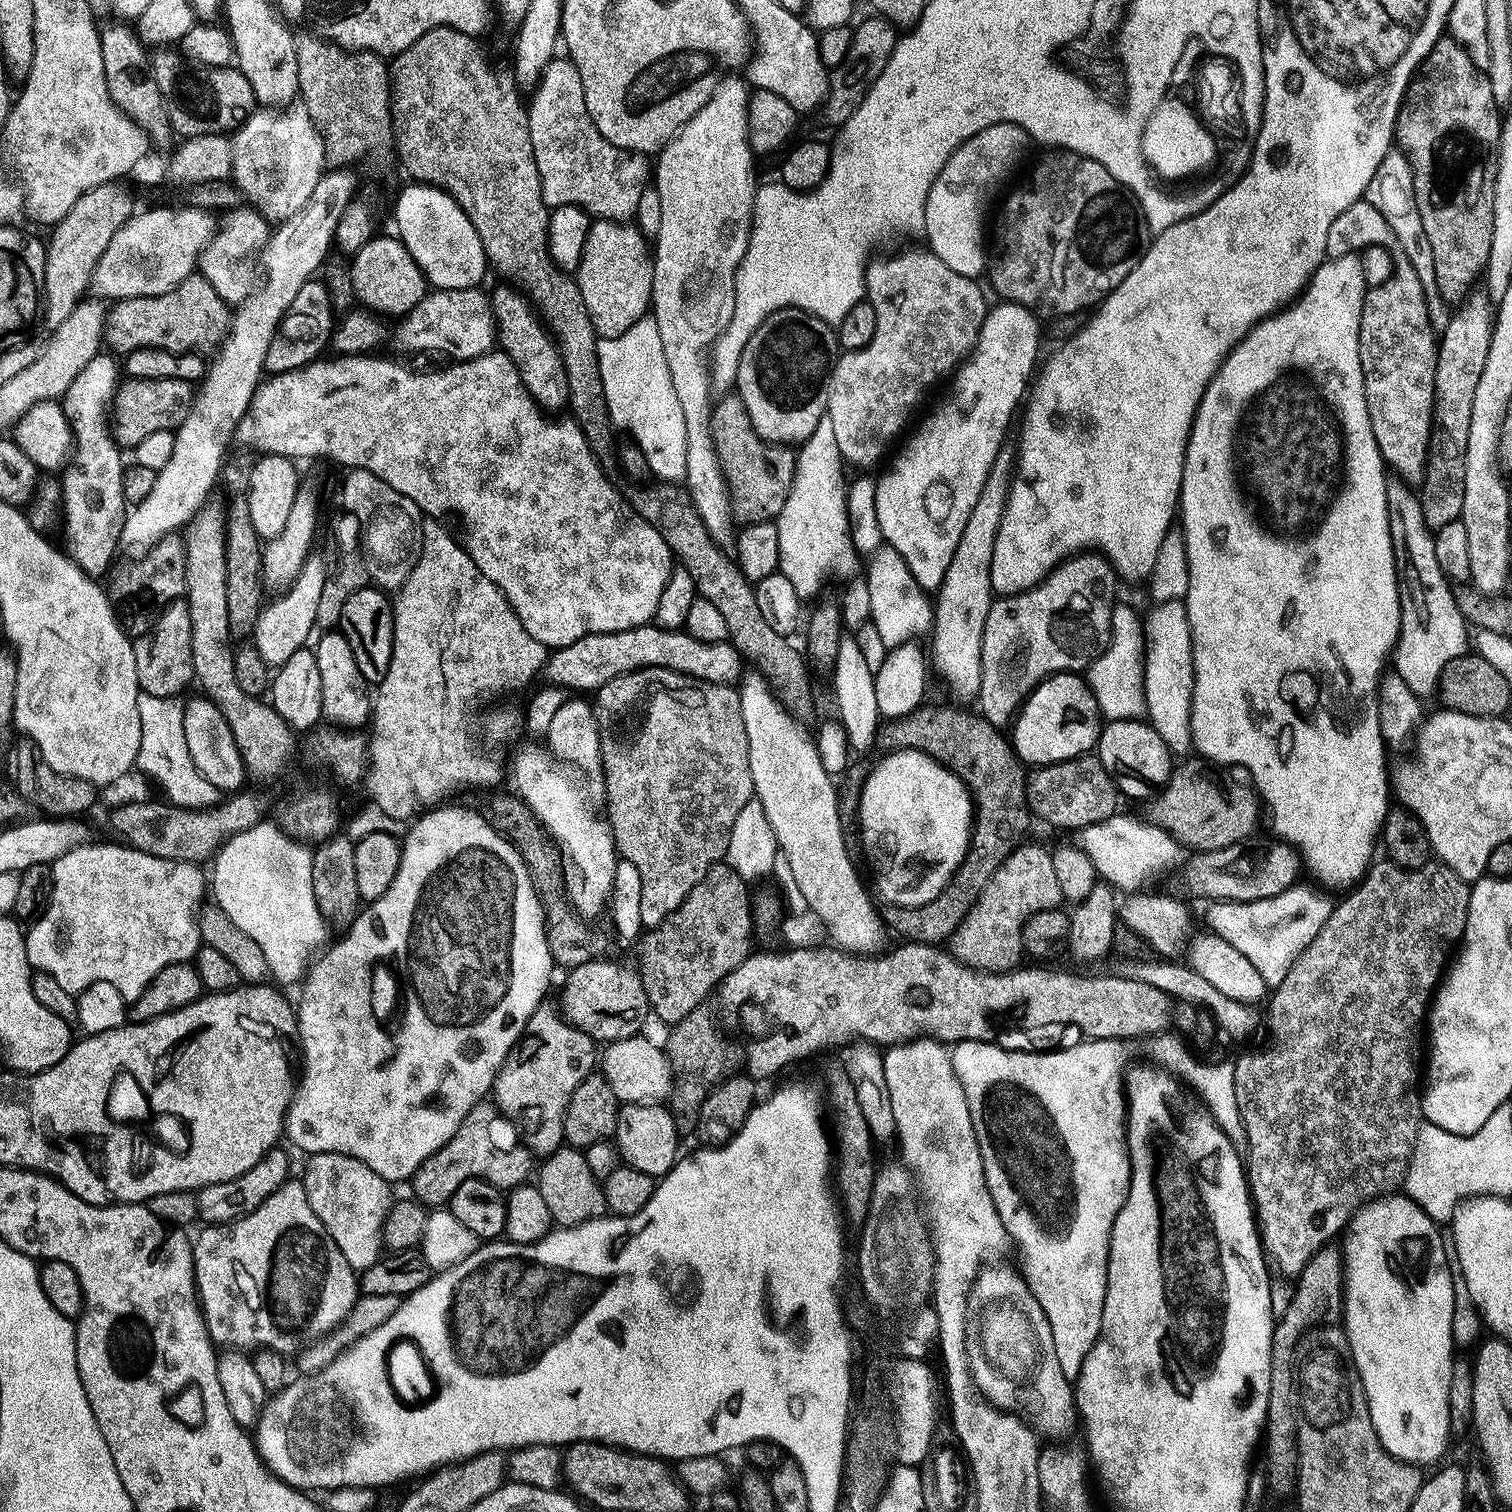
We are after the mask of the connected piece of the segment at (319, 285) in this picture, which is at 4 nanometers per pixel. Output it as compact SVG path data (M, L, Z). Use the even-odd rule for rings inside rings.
M323 279L308 280L298 294L294 294L294 302L284 312L280 325L276 327L274 338L270 338L270 350L266 350L265 373L275 374L305 368L321 355L325 347L329 347L334 331L334 311L327 294Z

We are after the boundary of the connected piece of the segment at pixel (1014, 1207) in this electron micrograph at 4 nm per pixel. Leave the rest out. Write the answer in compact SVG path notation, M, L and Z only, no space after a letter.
M1088 1038L1083 1042L1085 1044L1076 1044L1073 1048L1062 1049L1061 1052L1007 1052L1006 1049L999 1048L999 1043L982 1040L967 1040L965 1044L955 1045L954 1048L958 1082L962 1082L962 1090L970 1106L970 1118L974 1122L978 1146L982 1150L986 1182L994 1198L998 1218L1002 1218L1002 1226L1006 1226L1009 1241L1024 1255L1022 1275L1027 1281L1028 1289L1034 1294L1034 1298L1038 1298L1050 1322L1050 1334L1054 1334L1054 1350L1058 1353L1062 1374L1066 1374L1066 1378L1073 1382L1080 1377L1082 1362L1086 1362L1086 1354L1090 1354L1094 1342L1100 1336L1102 1310L1106 1302L1108 1285L1110 1234L1128 1197L1132 1177L1132 1162L1128 1159L1126 1139L1126 1092L1122 1087L1122 1077L1126 1072L1124 1063L1128 1060L1128 1052L1124 1049L1127 1048L1125 1041Z

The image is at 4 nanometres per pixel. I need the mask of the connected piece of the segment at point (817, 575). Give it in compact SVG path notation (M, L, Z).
M825 414L814 432L799 447L794 482L786 505L775 526L778 532L779 571L793 583L802 600L813 599L820 593L824 580L840 556L851 551L846 510L846 482L842 480L844 459L835 441L834 425Z

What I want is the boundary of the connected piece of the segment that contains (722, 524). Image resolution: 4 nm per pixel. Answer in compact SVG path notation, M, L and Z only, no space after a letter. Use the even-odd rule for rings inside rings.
M729 74L725 76L724 79L721 80L718 87L716 87L714 90L714 94L710 98L710 102L706 102L706 106L702 106L702 110L698 110L698 114L694 114L694 118L690 118L690 122L686 122L678 129L678 131L676 131L675 136L673 136L672 139L660 149L654 160L654 168L656 164L656 176L654 172L654 187L658 192L659 201L662 206L662 226L659 227L658 234L654 239L654 255L652 257L652 303L650 305L650 312L651 315L655 316L656 321L658 322L658 334L662 334L662 350L666 350L666 366L670 366L670 378L674 382L674 394L678 394L678 402L680 405L682 405L682 418L686 418L686 474L684 475L684 480L686 481L686 491L688 495L692 497L692 504L698 510L698 514L702 518L702 522L706 526L706 530L714 539L716 539L716 543L721 546L728 546L733 543L734 521L732 518L732 501L728 499L728 483L724 481L724 475L722 474L720 463L718 462L718 454L714 450L714 442L712 441L712 406L714 403L714 395L712 396L712 392L714 393L714 385L712 382L712 373L710 371L710 356L708 351L711 349L712 345L715 344L720 335L726 330L726 326L734 314L734 302L736 301L736 271L742 262L742 258L746 254L746 246L748 245L748 239L752 233L752 211L754 210L754 198L756 197L756 190L758 187L758 179L756 180L755 174L752 173L752 160L754 161L754 153L752 147L748 144L748 98L750 95L750 88L749 85L745 83L743 79L741 79L741 77L741 81L738 77L739 75L736 74Z

